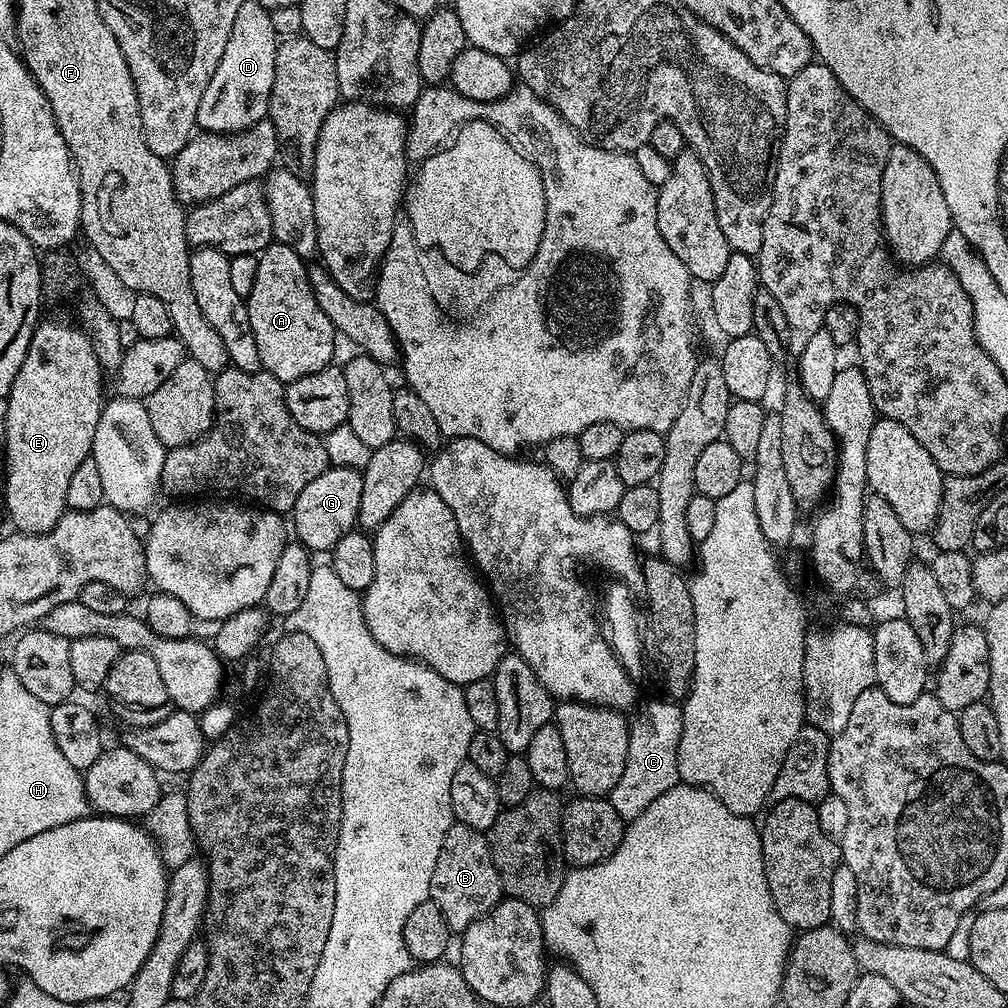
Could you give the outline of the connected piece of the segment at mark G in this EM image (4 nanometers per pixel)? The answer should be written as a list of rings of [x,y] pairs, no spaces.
[[[330,466],[314,482],[308,483],[306,490],[298,494],[290,513],[290,528],[296,531],[295,539],[309,552],[327,553],[336,545],[338,538],[357,527],[362,502],[363,475],[355,468]]]

